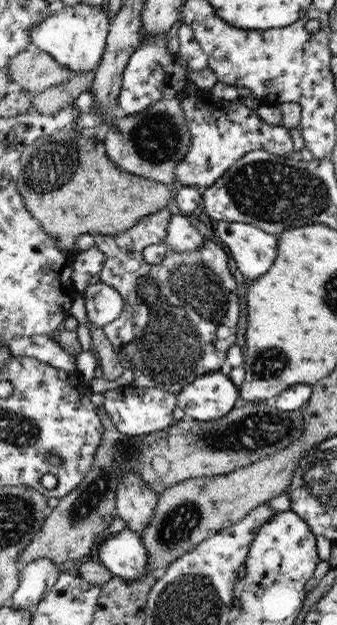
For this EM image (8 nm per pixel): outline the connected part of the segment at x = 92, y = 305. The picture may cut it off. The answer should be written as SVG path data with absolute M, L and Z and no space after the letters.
M95 279L82 292L86 301L88 322L99 328L117 320L124 309L124 300L118 290L112 286Z

